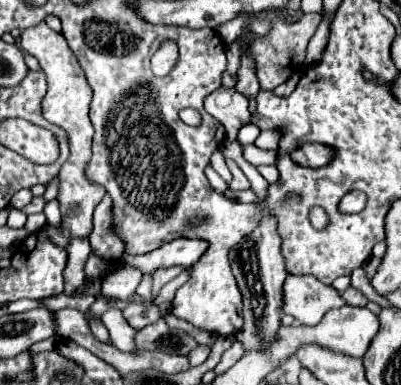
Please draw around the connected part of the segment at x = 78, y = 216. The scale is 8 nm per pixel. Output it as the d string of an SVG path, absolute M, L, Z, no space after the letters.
M45 22L21 32L21 48L39 60L39 66L47 76L49 88L43 98L43 116L49 122L61 126L69 134L71 142L71 154L59 172L61 184L57 200L61 204L61 214L63 214L61 226L59 228L43 226L45 230L49 230L49 238L53 238L53 244L67 248L73 238L89 238L93 230L93 210L105 196L105 188L97 186L95 182L89 182L89 178L85 176L85 168L91 160L91 140L93 140L93 124L89 120L91 88L85 80L81 66L77 64L75 54L69 50L63 34L51 30Z

